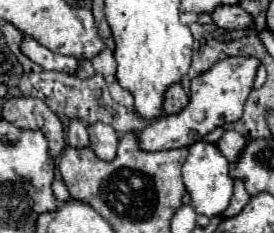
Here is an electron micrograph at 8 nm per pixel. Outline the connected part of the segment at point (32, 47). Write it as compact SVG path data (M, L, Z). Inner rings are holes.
M24 36L24 40L20 42L20 50L22 50L24 56L28 56L32 62L36 62L38 66L42 66L44 70L58 70L58 72L66 70L70 74L76 72L76 66L78 66L76 58L56 54L56 52L44 48L40 42L36 42L30 36Z

